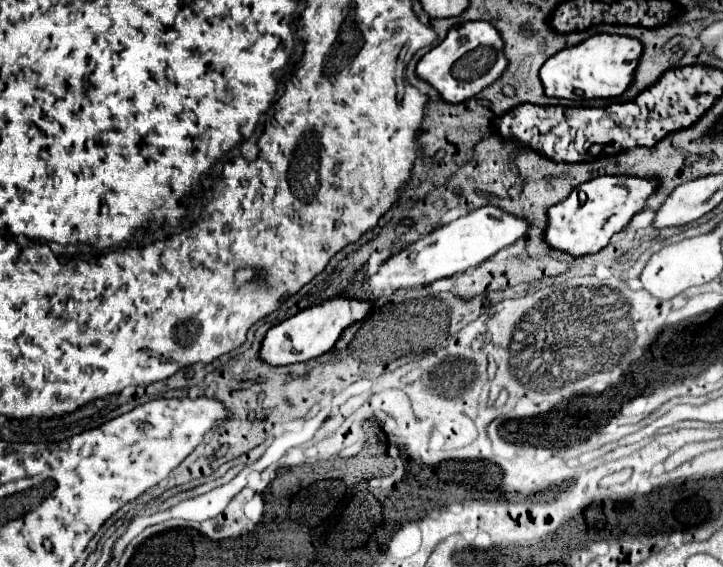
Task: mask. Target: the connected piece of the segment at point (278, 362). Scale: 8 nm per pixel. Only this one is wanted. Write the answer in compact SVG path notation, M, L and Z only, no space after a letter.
M332 298L318 306L302 310L296 316L272 326L266 332L266 336L262 340L262 348L258 352L258 358L268 366L288 366L294 362L304 362L304 360L316 358L316 356L328 352L340 338L342 330L348 328L352 322L364 318L370 308L372 308L372 304L368 304L368 302L358 302L358 300L348 300L348 298Z

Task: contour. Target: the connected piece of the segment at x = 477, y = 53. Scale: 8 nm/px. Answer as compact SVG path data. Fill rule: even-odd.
M464 22L460 26L454 26L438 46L434 46L428 54L420 58L416 66L416 76L434 86L444 102L456 104L476 96L480 90L490 86L496 78L500 78L506 64L508 60L502 52L502 38L496 28L492 28L488 22ZM464 34L468 36L468 44L460 46L458 38Z

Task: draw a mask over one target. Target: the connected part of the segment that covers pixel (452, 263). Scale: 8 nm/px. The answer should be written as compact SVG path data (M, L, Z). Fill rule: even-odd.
M484 206L474 212L468 212L466 216L458 218L446 226L432 230L418 242L402 248L400 252L390 256L374 276L366 278L364 284L366 284L368 292L380 294L384 290L398 290L398 288L412 290L416 286L424 286L424 284L430 284L440 278L450 278L454 274L466 272L468 268L482 264L492 254L496 254L498 250L510 246L520 236L524 236L526 230L528 230L526 220L516 218L500 208Z

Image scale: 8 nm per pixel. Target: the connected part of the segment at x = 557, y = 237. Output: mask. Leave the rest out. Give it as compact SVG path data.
M598 176L572 190L572 194L548 208L548 226L544 230L544 242L554 248L580 258L584 254L596 254L602 250L610 236L620 232L634 214L644 206L644 200L656 190L656 180L634 176Z

